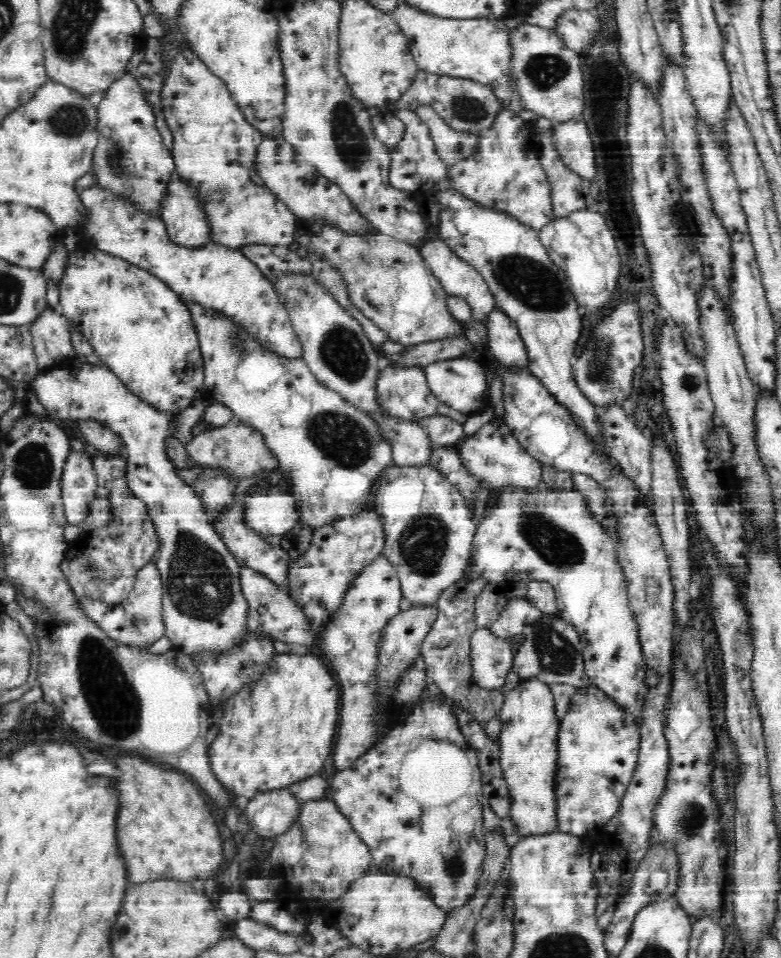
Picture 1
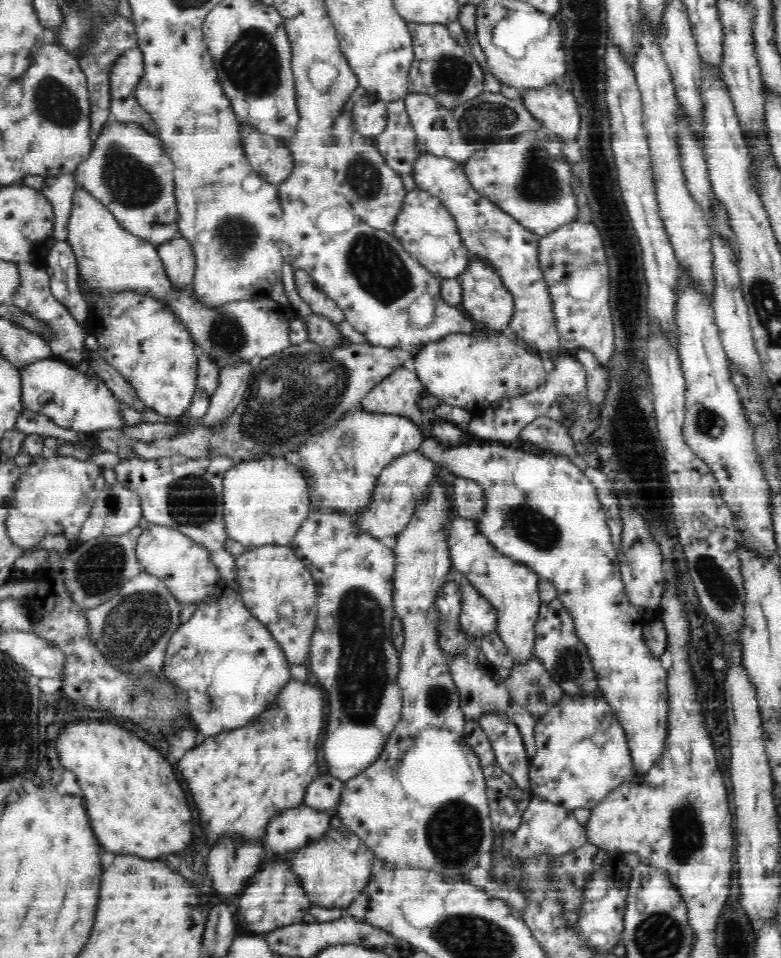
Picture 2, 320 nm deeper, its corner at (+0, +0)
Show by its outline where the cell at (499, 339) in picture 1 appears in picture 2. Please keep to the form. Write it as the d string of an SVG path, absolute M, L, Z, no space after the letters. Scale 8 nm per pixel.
M471 261L460 283L463 288L462 306L472 320L486 330L507 332L513 316L514 299L500 283L498 275L478 261Z

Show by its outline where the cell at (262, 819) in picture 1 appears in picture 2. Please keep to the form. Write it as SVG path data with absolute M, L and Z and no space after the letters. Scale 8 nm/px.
M304 801L298 806L282 808L266 822L262 841L275 853L306 846L306 842L318 838L330 826L333 816L330 811L318 810Z

